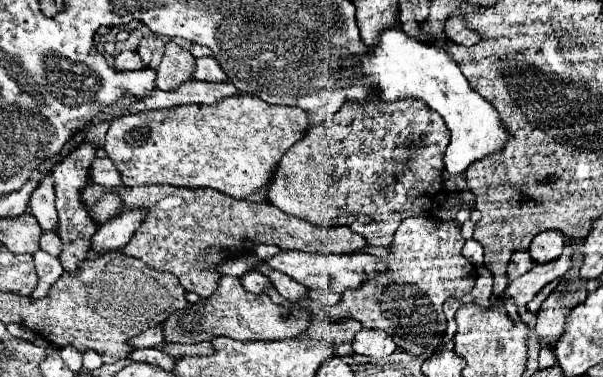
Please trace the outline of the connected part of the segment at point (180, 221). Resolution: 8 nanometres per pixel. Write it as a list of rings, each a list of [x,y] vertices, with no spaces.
[[[88,183],[82,193],[84,205],[90,209],[106,191],[118,191],[122,195],[122,211],[138,207],[146,209],[142,227],[134,233],[122,252],[130,257],[138,257],[156,269],[176,275],[186,291],[198,293],[200,297],[210,297],[216,291],[220,279],[216,265],[220,261],[232,259],[236,255],[252,255],[254,247],[260,243],[308,253],[356,253],[368,245],[364,235],[354,233],[350,227],[318,227],[280,211],[272,203],[248,203],[214,189],[182,189],[170,185],[108,189]]]

